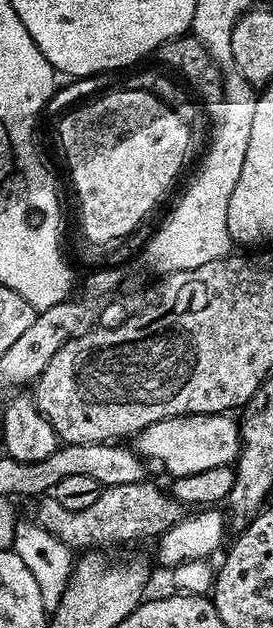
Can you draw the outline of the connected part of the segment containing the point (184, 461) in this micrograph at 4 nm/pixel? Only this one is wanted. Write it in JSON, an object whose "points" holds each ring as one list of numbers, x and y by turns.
{"points":[[189,413,182,417,167,417,161,421,155,421,135,434,134,449,145,462,157,461,164,465,169,473,169,478,175,479,182,476,197,475,199,472,207,471,210,468,231,466,240,455,240,421,228,413]]}

